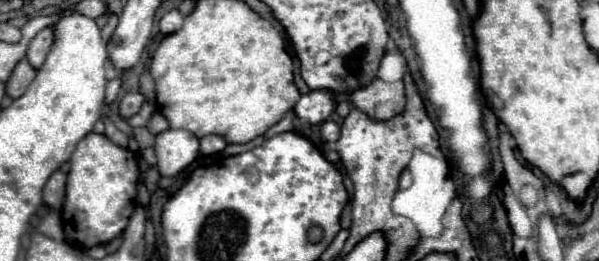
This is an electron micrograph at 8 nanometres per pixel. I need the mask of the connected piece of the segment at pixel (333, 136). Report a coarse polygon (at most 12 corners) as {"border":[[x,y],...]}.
{"border":[[328,120],[322,124],[322,142],[336,142],[340,126]]}

